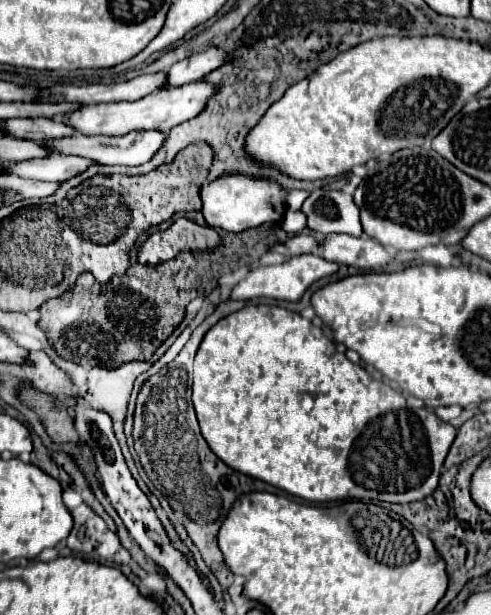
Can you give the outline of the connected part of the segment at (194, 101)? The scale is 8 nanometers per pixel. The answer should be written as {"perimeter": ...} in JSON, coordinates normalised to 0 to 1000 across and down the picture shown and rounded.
{"perimeter":[[[399,130],[387,137],[371,137],[363,143],[334,143],[322,150],[310,150],[305,156],[273,166],[228,166],[228,169],[187,169],[171,172],[143,185],[134,202],[155,208],[163,218],[224,218],[224,221],[248,221],[265,211],[326,211],[342,215],[346,208],[391,195],[420,176],[428,156],[444,153],[444,140],[428,137],[420,130]]]}

